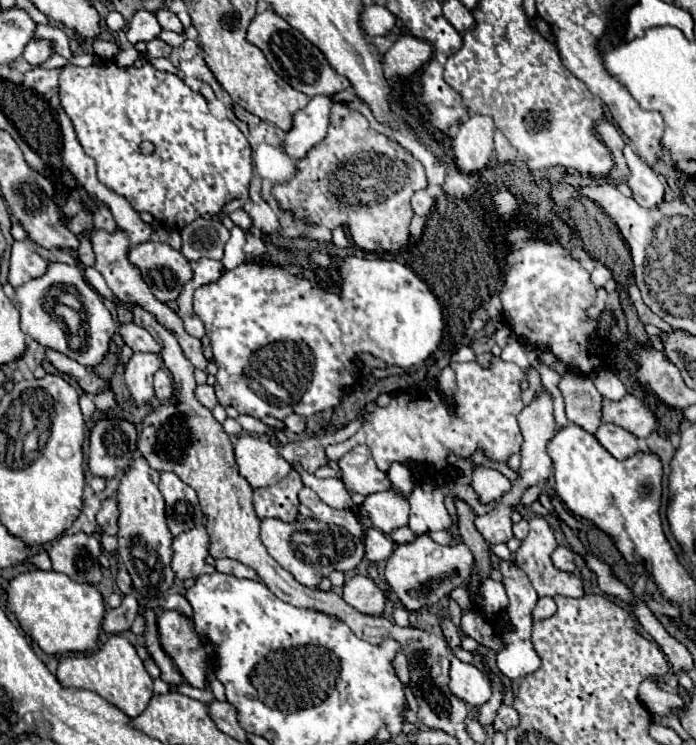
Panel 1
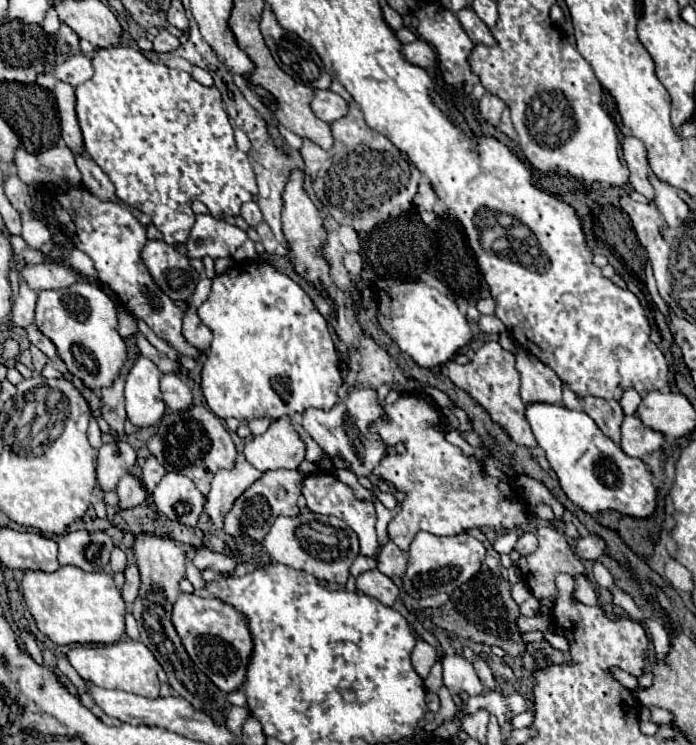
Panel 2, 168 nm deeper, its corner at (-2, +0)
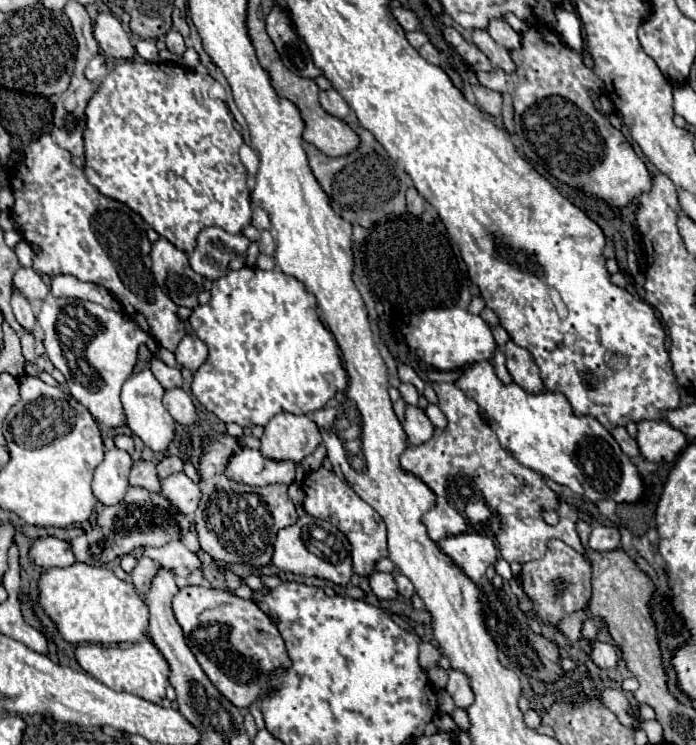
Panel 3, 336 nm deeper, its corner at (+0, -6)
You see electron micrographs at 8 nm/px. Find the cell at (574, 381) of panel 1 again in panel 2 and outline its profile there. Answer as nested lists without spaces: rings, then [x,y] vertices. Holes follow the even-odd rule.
[[[588,396],[584,400],[584,412],[598,424],[598,428],[612,438],[614,442],[620,440],[620,424],[624,420],[624,410],[618,400],[602,400]]]

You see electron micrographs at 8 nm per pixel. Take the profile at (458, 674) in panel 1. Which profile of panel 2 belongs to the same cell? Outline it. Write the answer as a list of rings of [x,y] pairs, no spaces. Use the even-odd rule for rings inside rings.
[[[450,654],[442,660],[444,666],[444,686],[452,696],[478,696],[482,694],[482,682],[474,666],[460,654]]]

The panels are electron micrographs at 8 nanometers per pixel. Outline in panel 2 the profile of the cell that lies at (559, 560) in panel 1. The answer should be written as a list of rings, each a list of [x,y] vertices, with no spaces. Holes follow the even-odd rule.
[[[588,534],[576,540],[576,552],[586,560],[598,560],[606,550],[606,542],[598,534]]]

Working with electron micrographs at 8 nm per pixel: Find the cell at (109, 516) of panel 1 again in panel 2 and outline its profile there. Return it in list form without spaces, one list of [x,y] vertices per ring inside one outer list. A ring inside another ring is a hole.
[[[126,474],[120,484],[118,484],[118,498],[120,498],[120,508],[132,508],[138,504],[144,504],[148,500],[148,492],[142,484],[142,480],[134,474]]]

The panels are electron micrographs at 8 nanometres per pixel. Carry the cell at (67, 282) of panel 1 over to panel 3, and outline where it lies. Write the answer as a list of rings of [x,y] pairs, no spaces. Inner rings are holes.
[[[56,298],[42,302],[36,320],[44,330],[44,348],[50,362],[66,376],[70,394],[84,404],[100,424],[108,428],[122,426],[126,418],[120,404],[120,388],[132,374],[138,344],[158,346],[152,336],[140,330],[126,314],[86,300]]]

